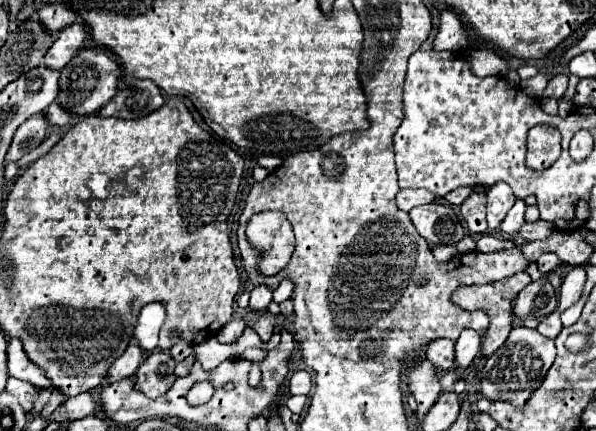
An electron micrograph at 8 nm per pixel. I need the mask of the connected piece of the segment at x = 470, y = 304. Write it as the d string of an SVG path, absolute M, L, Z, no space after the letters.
M515 274L511 278L503 278L503 280L487 282L487 284L462 286L452 294L453 304L461 306L463 310L477 310L477 308L485 308L487 316L489 316L489 328L485 332L483 344L481 344L481 356L491 356L499 346L503 346L503 342L507 340L509 332L511 332L511 324L513 324L513 298L531 282L529 274Z

